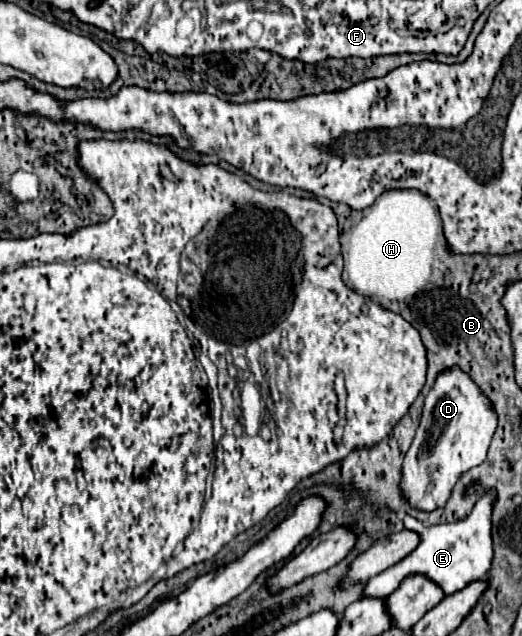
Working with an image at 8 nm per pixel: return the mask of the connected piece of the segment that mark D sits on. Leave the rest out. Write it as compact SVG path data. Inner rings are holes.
M458 367L442 371L424 401L420 427L404 455L400 489L406 503L420 511L444 507L456 481L486 459L494 431L496 415L478 385L464 371L458 371Z

